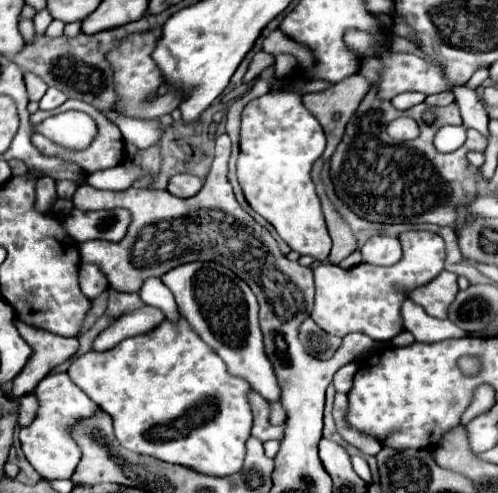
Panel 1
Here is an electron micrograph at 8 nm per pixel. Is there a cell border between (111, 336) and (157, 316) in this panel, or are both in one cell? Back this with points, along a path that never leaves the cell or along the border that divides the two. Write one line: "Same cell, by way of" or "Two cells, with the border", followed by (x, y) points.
Same cell, by way of (131, 323)

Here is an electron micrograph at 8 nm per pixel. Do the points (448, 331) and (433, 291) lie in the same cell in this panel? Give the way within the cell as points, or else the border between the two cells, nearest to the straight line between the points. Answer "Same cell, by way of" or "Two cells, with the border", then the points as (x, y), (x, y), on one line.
Two cells, with the border (406, 300), (411, 300), (416, 302), (416, 304), (419, 304), (421, 307), (423, 307), (425, 313), (428, 313), (432, 318), (448, 318)

